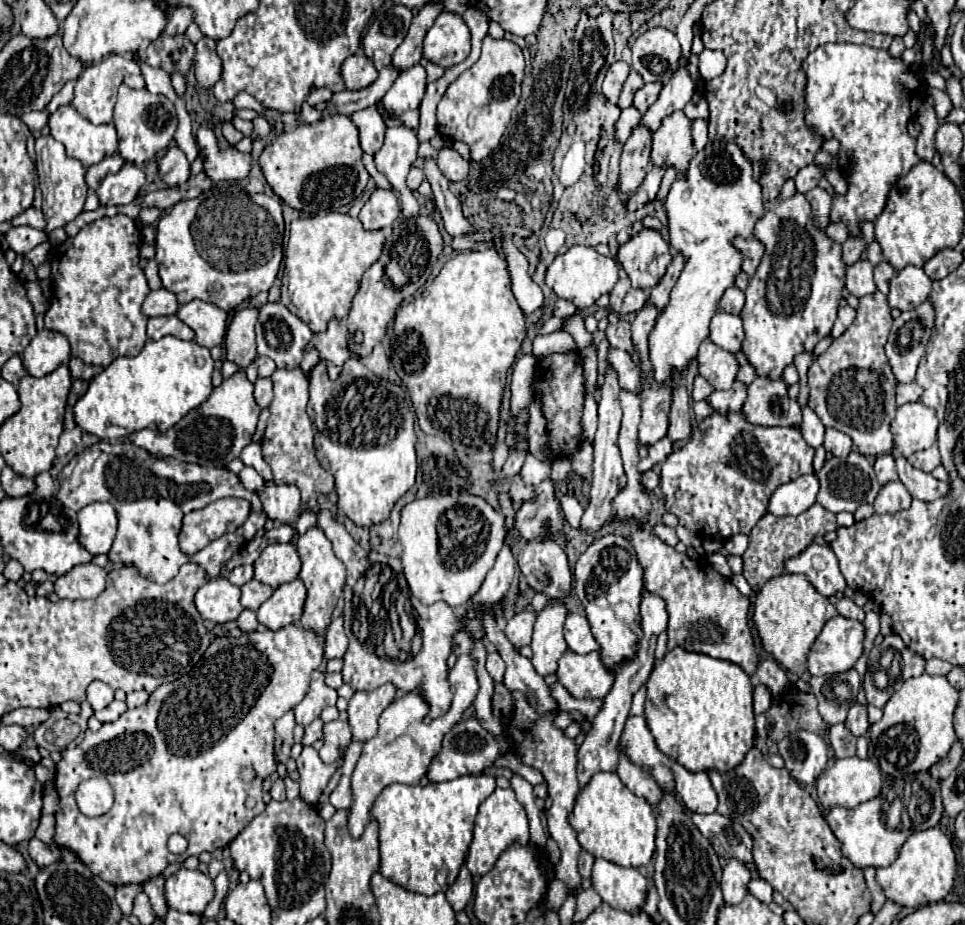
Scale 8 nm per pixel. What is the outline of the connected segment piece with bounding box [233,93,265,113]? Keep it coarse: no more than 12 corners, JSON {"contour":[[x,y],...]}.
{"contour":[[239,93],[233,99],[235,107],[255,109],[263,113],[265,109],[249,93]]}

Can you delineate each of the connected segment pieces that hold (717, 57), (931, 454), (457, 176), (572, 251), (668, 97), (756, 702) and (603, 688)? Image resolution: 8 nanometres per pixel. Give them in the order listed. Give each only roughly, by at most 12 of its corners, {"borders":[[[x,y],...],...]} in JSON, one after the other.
{"borders":[[[721,51],[699,53],[699,73],[705,81],[725,71]],[[937,445],[907,457],[925,473],[941,465]],[[443,147],[437,167],[449,181],[463,181],[469,173],[455,149]],[[573,245],[547,267],[545,283],[577,313],[609,293],[615,259]],[[681,59],[641,123],[653,133],[683,109],[695,85]],[[765,685],[753,689],[755,715],[771,707],[771,691]],[[565,651],[557,677],[575,699],[603,699],[613,673],[599,651]]]}

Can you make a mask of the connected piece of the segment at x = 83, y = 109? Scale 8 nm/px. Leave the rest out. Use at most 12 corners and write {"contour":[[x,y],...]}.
{"contour":[[109,55],[77,79],[73,107],[111,123],[117,87],[143,89],[139,63]]}

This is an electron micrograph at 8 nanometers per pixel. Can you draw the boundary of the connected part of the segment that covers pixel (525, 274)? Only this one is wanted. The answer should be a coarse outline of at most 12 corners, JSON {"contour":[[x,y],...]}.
{"contour":[[501,237],[513,295],[529,315],[543,305],[525,255]]}

